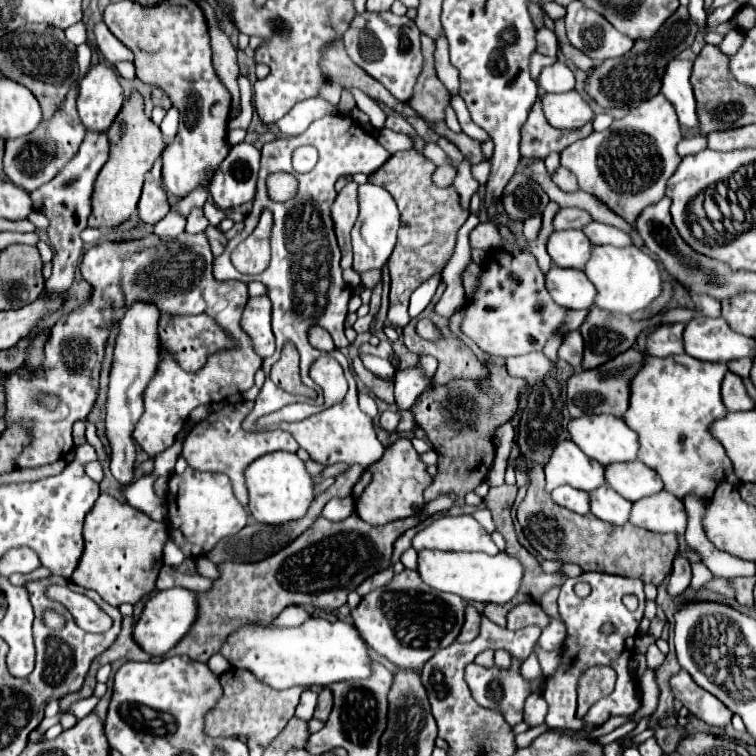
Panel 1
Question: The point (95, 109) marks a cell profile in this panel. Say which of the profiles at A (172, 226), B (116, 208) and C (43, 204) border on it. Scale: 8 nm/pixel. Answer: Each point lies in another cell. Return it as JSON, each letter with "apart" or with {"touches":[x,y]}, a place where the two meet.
{"A":"apart","B":{"touches":[116,116]},"C":{"touches":[96,130]}}

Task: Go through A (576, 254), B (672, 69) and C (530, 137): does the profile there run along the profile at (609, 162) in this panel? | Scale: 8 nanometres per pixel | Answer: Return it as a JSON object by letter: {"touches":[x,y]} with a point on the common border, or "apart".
{"A":"apart","B":{"touches":[674,109]},"C":{"touches":[575,140]}}

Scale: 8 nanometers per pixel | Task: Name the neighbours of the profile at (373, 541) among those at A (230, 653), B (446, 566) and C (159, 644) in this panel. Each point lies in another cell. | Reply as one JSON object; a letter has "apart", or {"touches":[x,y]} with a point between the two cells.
{"A":{"touches":[240,626]},"B":"apart","C":{"touches":[188,628]}}

